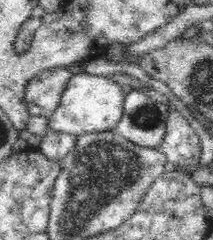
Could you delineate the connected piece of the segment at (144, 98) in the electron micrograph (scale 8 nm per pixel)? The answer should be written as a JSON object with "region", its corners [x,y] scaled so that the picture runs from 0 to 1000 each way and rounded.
{"region":[[[620,375],[592,396],[587,471],[568,513],[535,546],[657,613],[751,625],[779,563],[798,479],[798,450],[770,429],[728,421],[714,400],[695,400],[671,375]]]}

